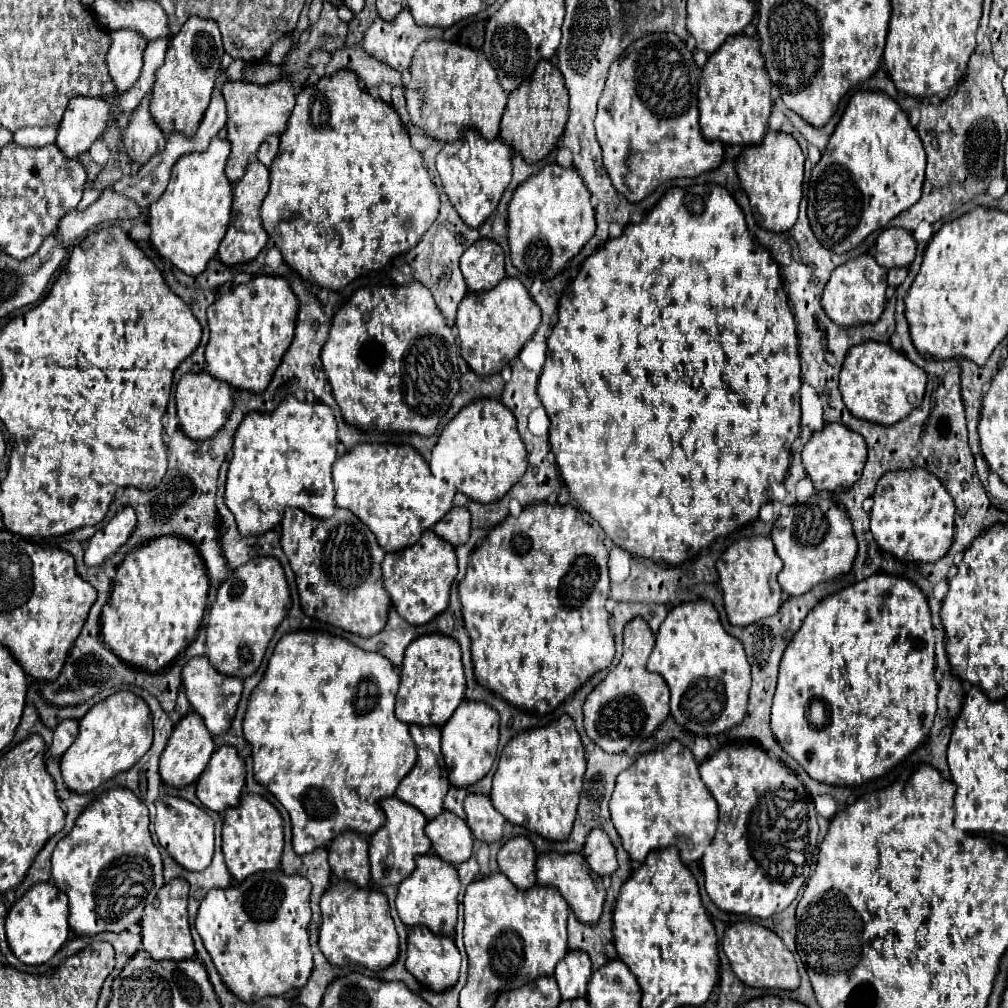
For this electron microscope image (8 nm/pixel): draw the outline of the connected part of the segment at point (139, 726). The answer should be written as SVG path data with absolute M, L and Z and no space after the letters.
M119 691L95 703L79 721L75 743L61 757L61 775L75 793L89 793L117 773L131 769L153 743L153 723L147 703L131 691Z

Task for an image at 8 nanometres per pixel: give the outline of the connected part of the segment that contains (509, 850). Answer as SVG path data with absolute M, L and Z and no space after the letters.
M525 835L509 837L497 855L499 869L519 889L529 889L535 885L535 859L535 847Z

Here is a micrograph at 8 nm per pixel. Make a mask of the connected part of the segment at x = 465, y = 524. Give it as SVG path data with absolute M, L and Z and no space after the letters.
M451 507L451 511L443 517L443 521L437 521L433 531L449 541L453 547L467 543L469 531L471 531L471 517L465 507Z

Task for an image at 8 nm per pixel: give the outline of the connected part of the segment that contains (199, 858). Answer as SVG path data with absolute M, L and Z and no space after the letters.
M165 795L157 801L157 817L155 817L155 833L159 839L159 845L185 869L189 871L203 871L211 859L213 859L213 843L215 843L215 835L213 835L213 819L197 805L181 799L181 797L173 797L173 795Z

